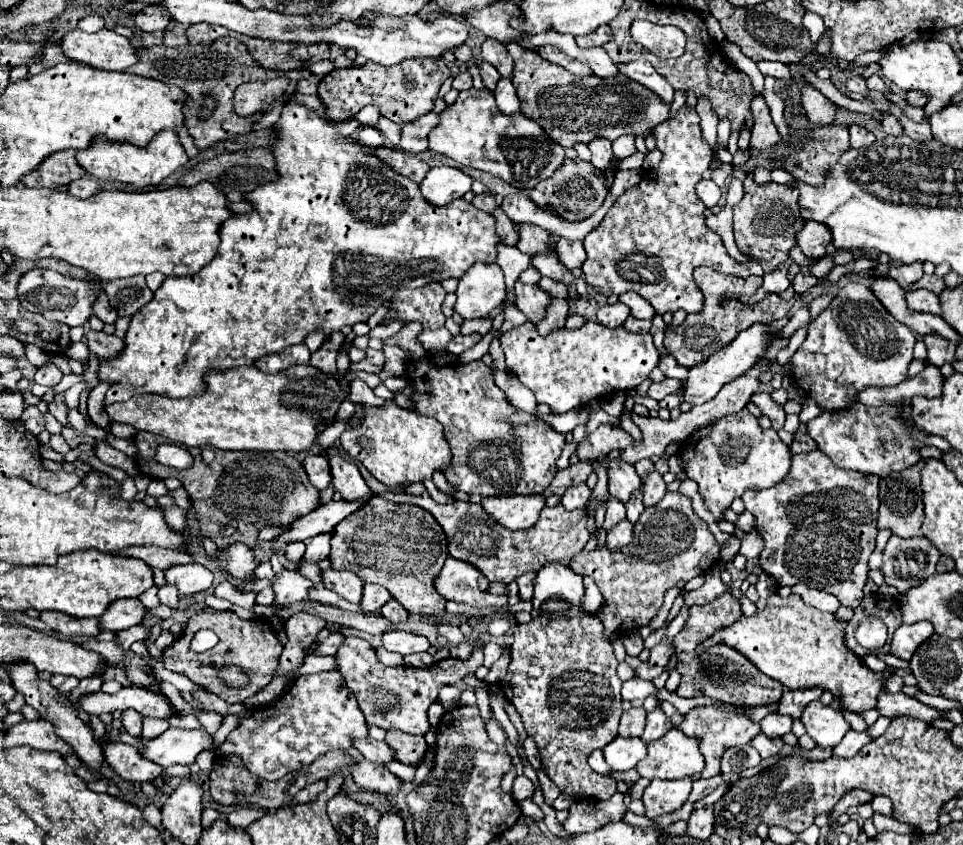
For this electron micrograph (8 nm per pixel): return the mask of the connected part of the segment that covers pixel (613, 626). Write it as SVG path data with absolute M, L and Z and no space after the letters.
M667 492L659 504L645 508L633 532L633 542L623 550L611 552L607 546L599 546L589 554L579 552L569 564L571 570L581 576L591 576L599 586L605 598L605 604L599 610L605 636L617 632L617 628L633 630L647 626L647 622L663 606L663 594L669 588L673 588L679 580L689 582L719 562L721 548L715 542L715 536L695 514L691 498L681 492Z

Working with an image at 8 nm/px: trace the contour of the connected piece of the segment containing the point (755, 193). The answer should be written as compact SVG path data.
M747 176L743 186L745 196L737 206L733 206L733 232L737 248L741 254L769 262L773 268L781 268L789 260L789 250L797 246L797 232L805 226L801 206L797 204L797 188L777 182L757 184L753 176Z

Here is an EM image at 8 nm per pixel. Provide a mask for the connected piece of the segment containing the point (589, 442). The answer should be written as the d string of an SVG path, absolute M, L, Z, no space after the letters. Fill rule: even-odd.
M603 424L579 442L577 456L581 460L597 460L613 450L623 450L629 444L633 444L633 438L621 426Z

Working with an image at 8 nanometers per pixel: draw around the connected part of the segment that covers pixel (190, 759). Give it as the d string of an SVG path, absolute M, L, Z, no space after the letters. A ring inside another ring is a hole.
M203 726L195 730L169 728L161 736L145 742L143 756L163 768L173 764L191 766L203 750L211 748L213 748L213 736L207 734Z

